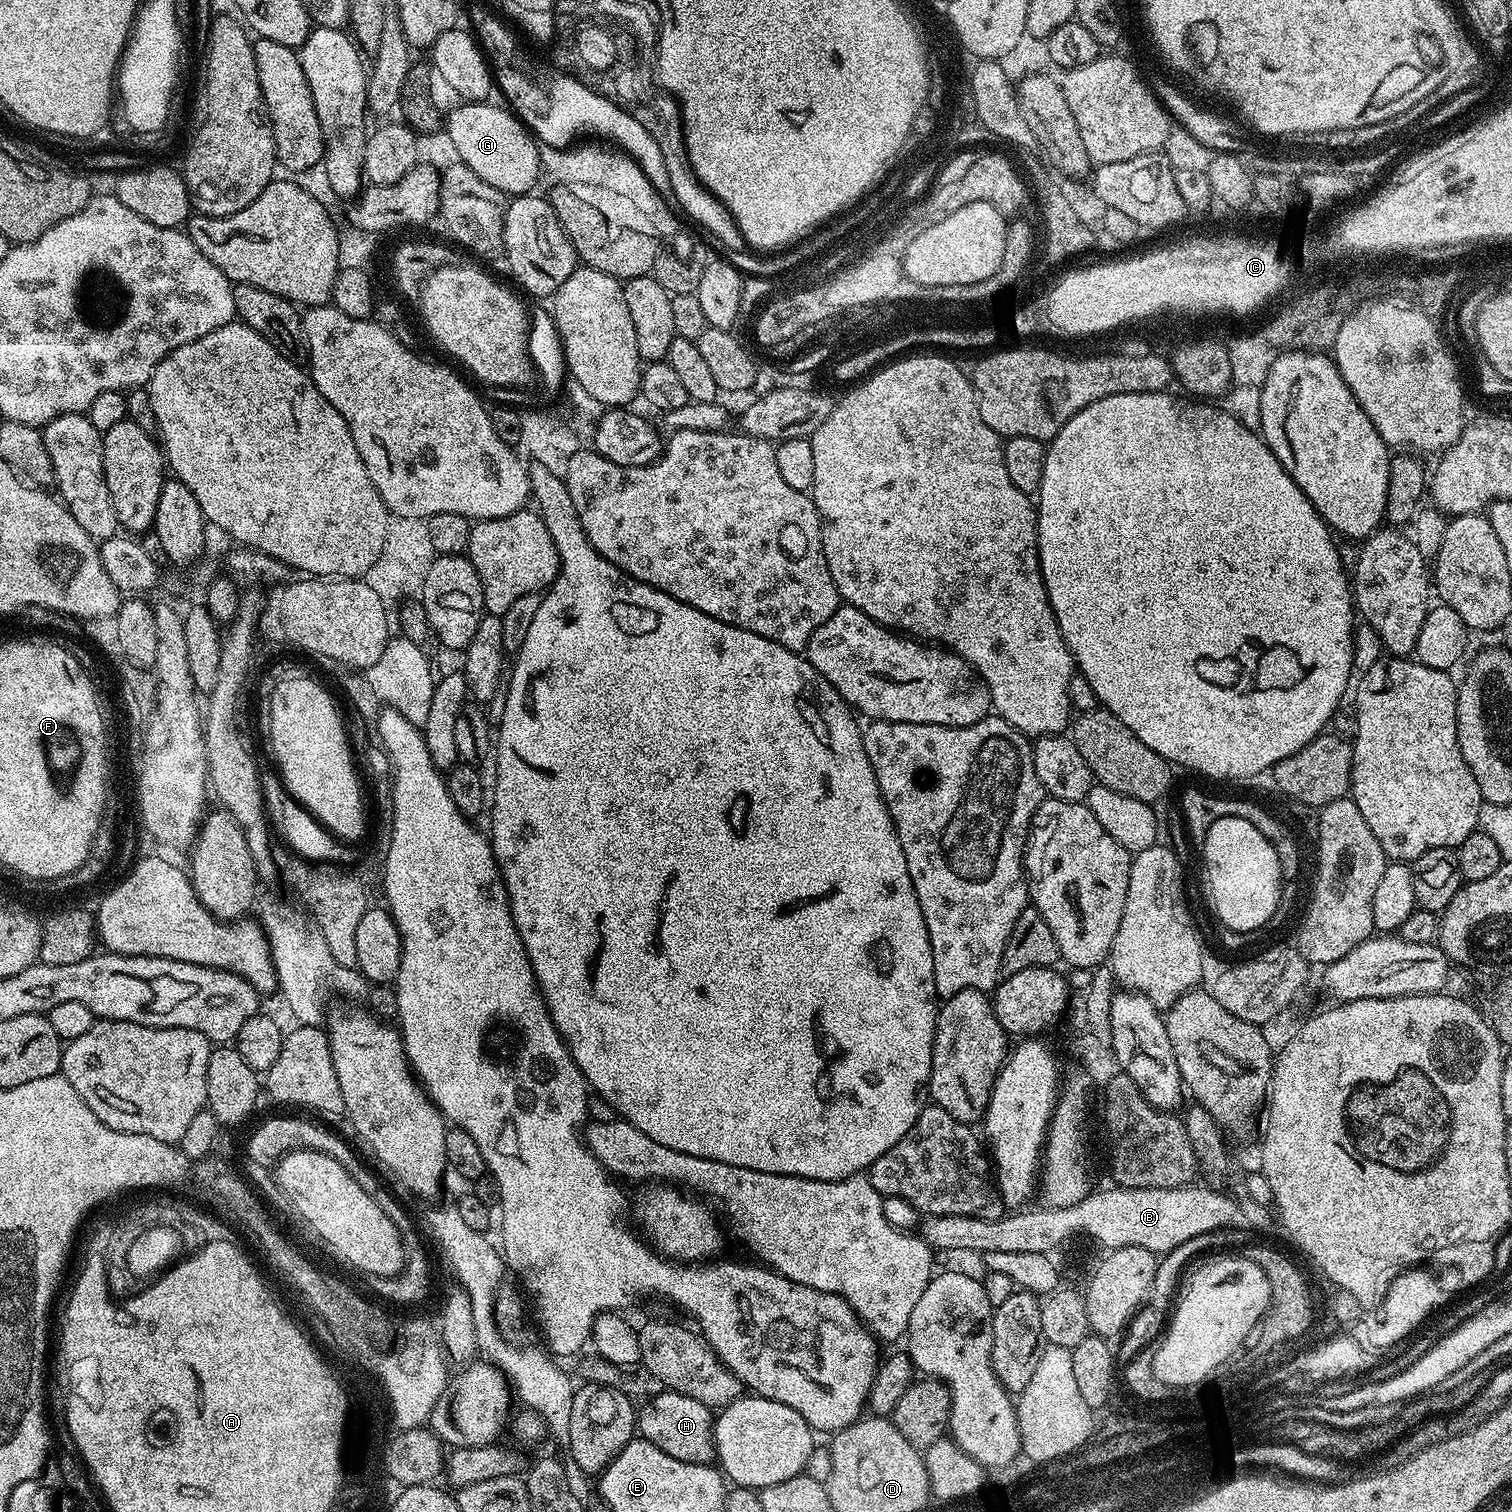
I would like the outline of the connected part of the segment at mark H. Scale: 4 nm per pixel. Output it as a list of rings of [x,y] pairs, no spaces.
[[[665,1391],[654,1398],[643,1401],[638,1408],[638,1432],[658,1450],[678,1458],[678,1462],[711,1465],[716,1460],[716,1434],[714,1412],[686,1394]]]

